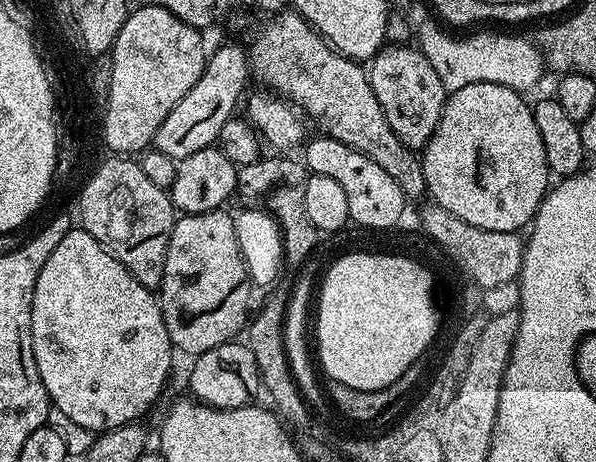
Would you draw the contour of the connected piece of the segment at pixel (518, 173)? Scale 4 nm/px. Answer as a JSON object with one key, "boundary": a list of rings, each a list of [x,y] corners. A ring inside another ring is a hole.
{"boundary":[[[472,82],[472,86],[460,86],[460,90],[447,95],[440,122],[426,147],[421,149],[420,159],[429,199],[444,206],[448,214],[456,214],[460,222],[468,222],[468,226],[497,232],[525,229],[538,213],[551,187],[552,173],[548,158],[544,158],[540,130],[536,130],[534,109],[522,100],[525,100],[523,93],[496,82]]]}

